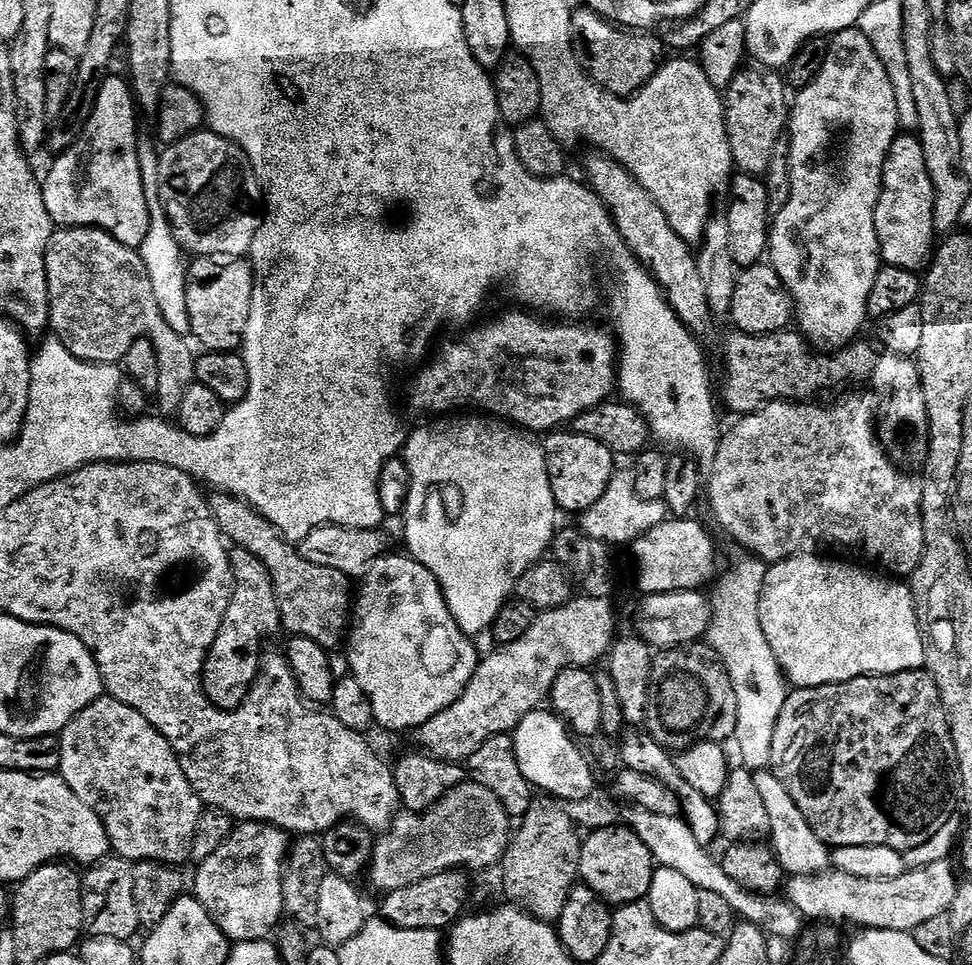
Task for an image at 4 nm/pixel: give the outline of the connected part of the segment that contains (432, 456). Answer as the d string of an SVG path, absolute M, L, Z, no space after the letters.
M452 414L447 418L436 418L433 424L428 424L425 428L411 429L406 443L402 449L402 458L410 470L410 494L402 513L404 520L404 544L407 555L411 556L438 582L438 586L444 595L446 606L450 610L452 617L458 622L458 626L470 638L476 638L479 632L487 633L491 629L494 618L498 618L498 610L513 599L516 583L530 570L539 560L545 559L546 553L551 549L552 538L558 531L556 516L558 509L554 490L550 490L550 474L546 470L546 458L544 457L543 443L533 433L517 428L514 424L509 424L502 420L497 420L487 414Z

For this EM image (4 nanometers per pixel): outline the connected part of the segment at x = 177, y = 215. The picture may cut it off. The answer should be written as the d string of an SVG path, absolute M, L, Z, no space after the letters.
M201 130L167 145L160 156L160 169L156 172L156 184L160 187L160 200L164 203L163 215L168 217L176 235L176 241L185 253L193 257L210 254L234 254L247 257L260 229L262 205L266 193L260 187L250 158L240 145L222 138L211 130Z

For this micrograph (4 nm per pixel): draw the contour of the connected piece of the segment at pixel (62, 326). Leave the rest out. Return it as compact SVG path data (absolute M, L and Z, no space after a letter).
M64 226L55 229L47 243L46 278L51 298L49 327L55 339L60 340L70 354L88 364L115 365L123 361L134 342L149 340L158 354L158 390L155 395L160 399L160 408L164 412L179 413L184 393L195 383L196 354L190 348L191 343L177 333L173 321L164 316L154 293L153 279L139 251L118 242L100 228Z

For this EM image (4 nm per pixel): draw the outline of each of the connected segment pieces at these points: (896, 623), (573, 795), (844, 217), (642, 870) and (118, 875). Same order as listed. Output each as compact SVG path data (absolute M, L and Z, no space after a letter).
M819 555L791 556L771 565L766 574L766 582L762 586L760 621L762 622L762 634L766 634L766 642L770 642L770 650L774 650L774 658L778 658L780 671L784 673L789 685L796 688L817 688L827 684L850 682L854 678L863 676L889 676L899 672L915 672L925 667L924 633L920 623L920 613L916 611L916 600L912 597L911 587L899 579L885 578L856 562L841 562L836 558L825 558L823 555Z
M537 710L526 714L526 718L522 718L522 722L516 727L514 739L518 766L522 766L522 774L533 789L540 791L541 788L544 791L541 793L561 802L585 799L587 796L593 795L593 765L590 763L589 757L582 751L581 745L579 748L575 744L577 741L568 725L555 712Z
M848 28L845 32L835 33L828 49L826 66L822 66L818 78L814 78L814 82L810 82L810 86L801 88L795 93L786 129L787 135L791 139L790 166L792 167L792 189L785 206L782 207L780 212L775 213L768 234L767 259L770 261L772 269L778 274L778 278L782 278L786 290L792 295L795 327L800 335L817 349L839 350L853 343L859 337L856 335L859 334L864 320L867 321L869 319L868 303L870 302L870 289L874 287L874 278L878 278L882 267L880 243L878 242L878 234L874 226L874 214L878 206L880 187L884 177L884 163L888 157L890 146L895 142L900 131L898 102L894 98L894 86L890 82L890 74L886 74L886 66L882 66L878 54L874 50L870 38L866 38L866 34L862 34L856 28Z
M627 826L598 829L581 843L579 879L609 906L633 904L635 900L645 899L653 871L654 861L650 850L638 834Z
M109 854L100 863L91 865L82 876L82 910L84 927L89 937L131 941L131 936L142 928L138 906L134 903L133 861Z

